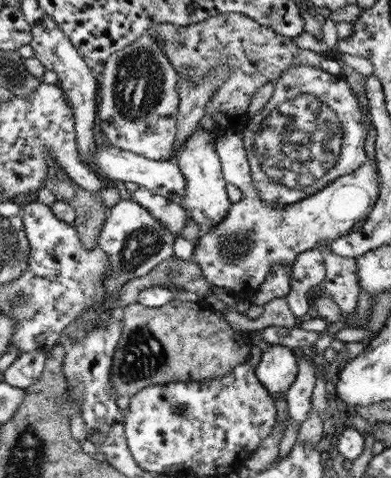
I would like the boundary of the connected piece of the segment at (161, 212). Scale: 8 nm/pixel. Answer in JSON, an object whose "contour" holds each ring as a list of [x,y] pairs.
{"contour":[[[143,188],[135,190],[131,196],[133,201],[144,205],[154,217],[157,217],[173,236],[178,237],[179,232],[185,230],[183,226],[188,215],[181,204]]]}

